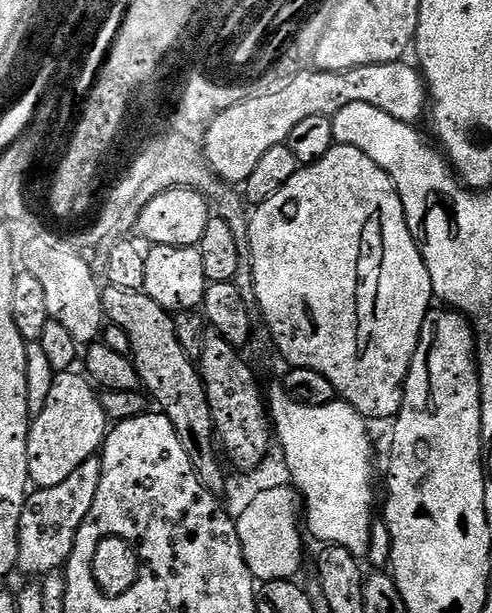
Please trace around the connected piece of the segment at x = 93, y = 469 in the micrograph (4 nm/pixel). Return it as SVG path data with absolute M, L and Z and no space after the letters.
M100 455L87 458L71 478L59 482L54 488L37 488L25 497L23 514L19 518L19 554L17 568L25 578L41 578L48 572L64 569L69 563L69 555L75 546L75 538L79 534L79 526L83 526L83 518L91 510L95 502L95 494L99 490L101 477Z

